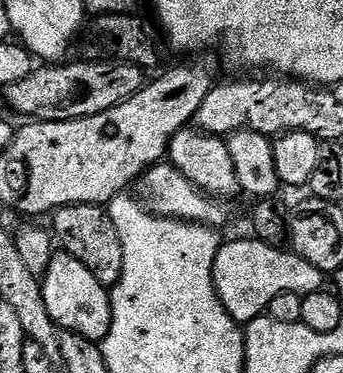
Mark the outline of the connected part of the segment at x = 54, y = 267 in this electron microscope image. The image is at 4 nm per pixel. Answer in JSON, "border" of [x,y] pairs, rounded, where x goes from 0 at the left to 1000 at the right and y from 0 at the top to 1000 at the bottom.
{"border":[[[178,673],[160,676],[157,692],[140,705],[128,740],[120,745],[128,823],[140,823],[140,845],[152,845],[172,885],[198,893],[230,893],[245,909],[297,917],[315,898],[327,866],[327,812],[321,775],[233,705],[210,684]]]}

